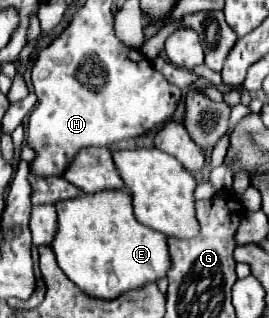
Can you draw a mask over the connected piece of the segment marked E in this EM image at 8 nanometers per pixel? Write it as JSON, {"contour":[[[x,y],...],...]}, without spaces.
{"contour":[[[105,189],[91,195],[81,193],[81,197],[55,203],[55,211],[57,211],[57,231],[51,249],[57,255],[61,271],[87,295],[113,299],[119,293],[125,293],[127,289],[141,287],[149,281],[157,281],[167,275],[171,261],[165,245],[167,243],[165,235],[135,221],[131,209],[131,195],[125,189]]]}

